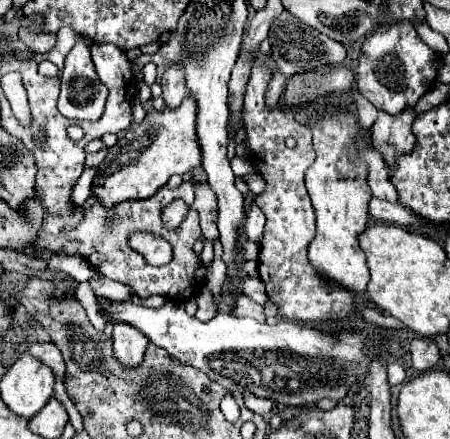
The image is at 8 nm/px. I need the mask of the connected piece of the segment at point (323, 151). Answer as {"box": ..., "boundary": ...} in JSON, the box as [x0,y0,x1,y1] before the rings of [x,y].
{"box":[305,115,371,297],"boundary":[[[333,115],[317,121],[311,131],[317,159],[307,169],[305,185],[317,215],[317,235],[309,245],[309,261],[321,279],[337,283],[359,297],[367,289],[369,267],[357,235],[367,227],[367,203],[371,199],[371,191],[367,187],[367,167],[359,163],[355,145],[355,137],[361,133],[361,127],[353,115]]]}

